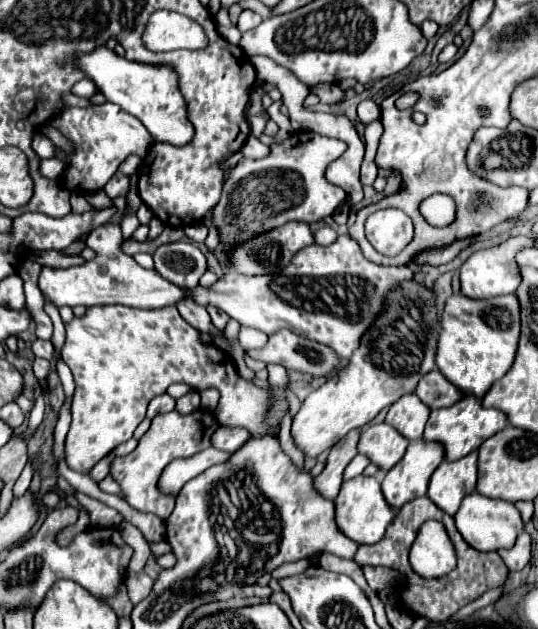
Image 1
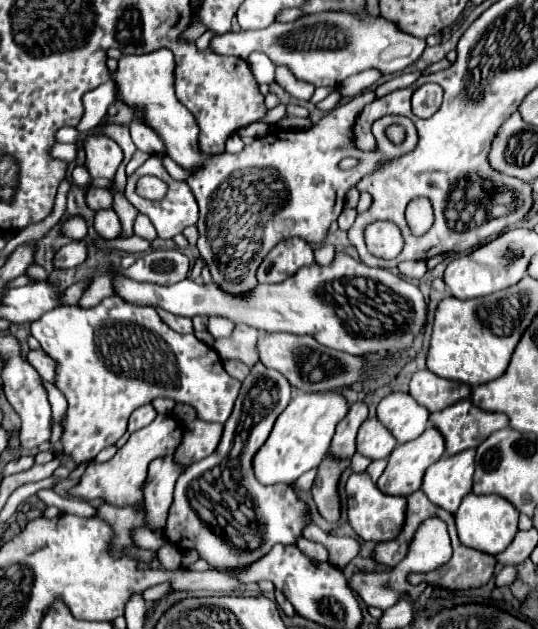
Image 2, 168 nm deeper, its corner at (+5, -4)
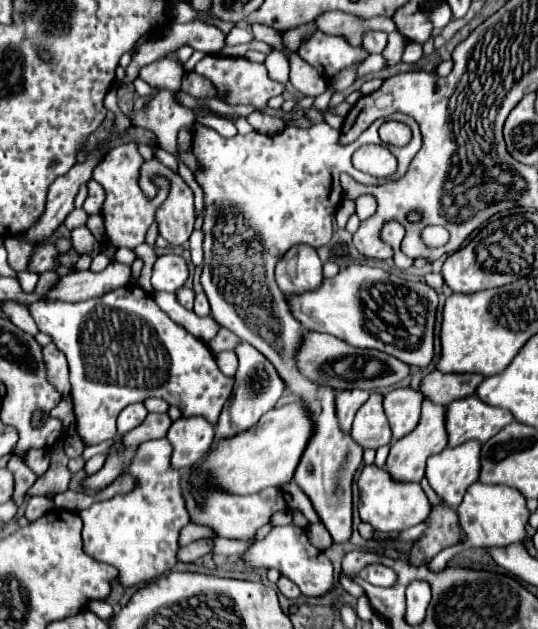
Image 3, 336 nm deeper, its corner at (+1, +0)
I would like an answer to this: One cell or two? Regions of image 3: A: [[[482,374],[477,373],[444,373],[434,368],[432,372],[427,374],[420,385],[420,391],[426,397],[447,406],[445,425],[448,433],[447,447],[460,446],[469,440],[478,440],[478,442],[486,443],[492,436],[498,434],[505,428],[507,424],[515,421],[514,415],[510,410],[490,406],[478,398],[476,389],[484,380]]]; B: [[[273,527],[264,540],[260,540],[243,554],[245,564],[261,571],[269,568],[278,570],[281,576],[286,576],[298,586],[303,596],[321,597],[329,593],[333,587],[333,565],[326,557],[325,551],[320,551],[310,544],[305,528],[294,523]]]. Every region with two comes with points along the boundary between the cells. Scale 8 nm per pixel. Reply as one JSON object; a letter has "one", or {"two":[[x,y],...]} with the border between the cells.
{"A":{"two":[[475,393],[454,399],[447,407]]},"B":"one"}

